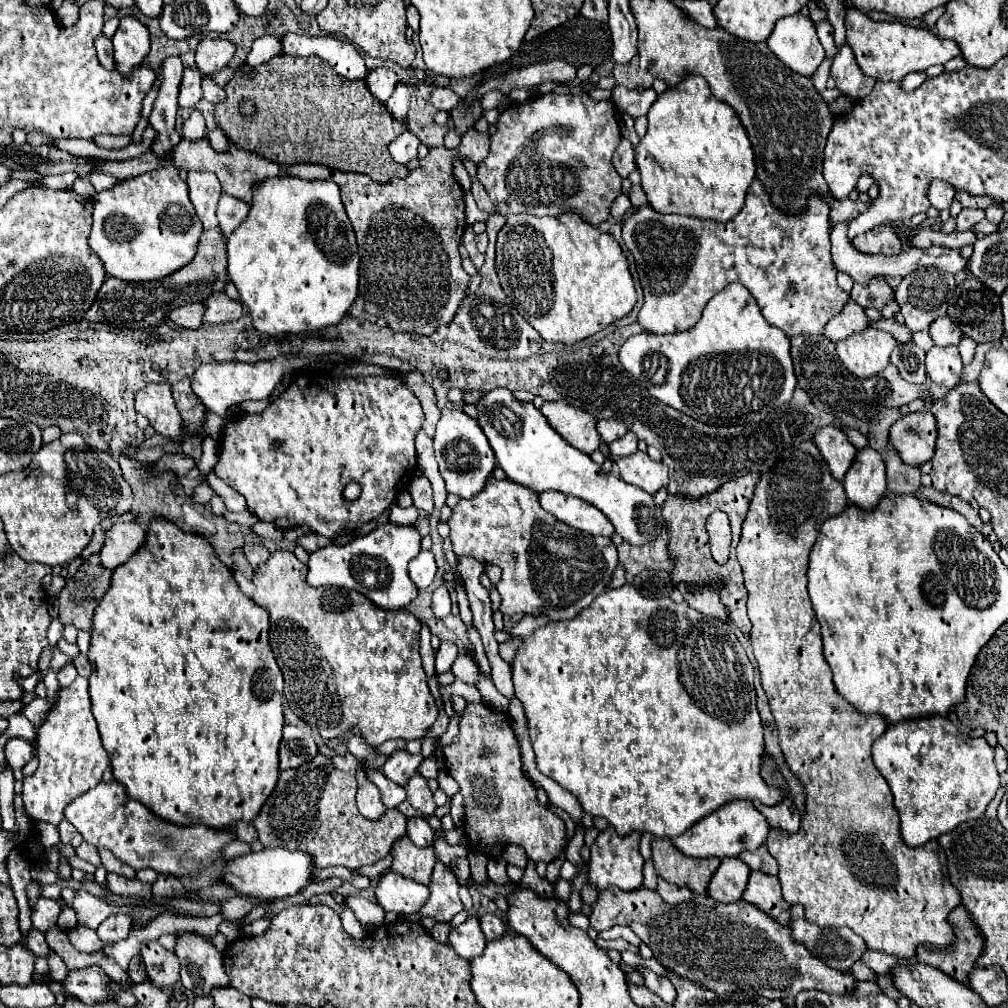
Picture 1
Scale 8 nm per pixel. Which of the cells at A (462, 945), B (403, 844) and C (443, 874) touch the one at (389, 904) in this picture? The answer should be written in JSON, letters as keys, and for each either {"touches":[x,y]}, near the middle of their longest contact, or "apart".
{"A":"apart","B":{"touches":[408,877]},"C":{"touches":[427,898]}}

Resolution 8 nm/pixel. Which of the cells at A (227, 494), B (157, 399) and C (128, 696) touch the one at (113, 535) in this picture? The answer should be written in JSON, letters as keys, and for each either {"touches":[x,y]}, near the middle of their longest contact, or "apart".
{"A":"apart","B":"apart","C":{"touches":[134,553]}}

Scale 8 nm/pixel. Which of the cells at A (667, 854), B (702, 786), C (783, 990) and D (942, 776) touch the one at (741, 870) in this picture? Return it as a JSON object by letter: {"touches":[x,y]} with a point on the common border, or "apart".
{"A":{"touches":[711,876]},"B":"apart","C":{"touches":[721,901]},"D":"apart"}

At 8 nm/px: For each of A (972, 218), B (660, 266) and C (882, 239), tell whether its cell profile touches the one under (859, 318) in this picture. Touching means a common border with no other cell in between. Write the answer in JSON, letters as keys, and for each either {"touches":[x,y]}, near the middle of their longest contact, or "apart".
{"A":"apart","B":{"touches":[834,315]},"C":"apart"}

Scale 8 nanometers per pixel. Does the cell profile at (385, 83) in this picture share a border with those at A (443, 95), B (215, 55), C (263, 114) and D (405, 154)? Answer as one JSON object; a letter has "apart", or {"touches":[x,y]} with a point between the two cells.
{"A":"apart","B":"apart","C":{"touches":[372,93]},"D":"apart"}

